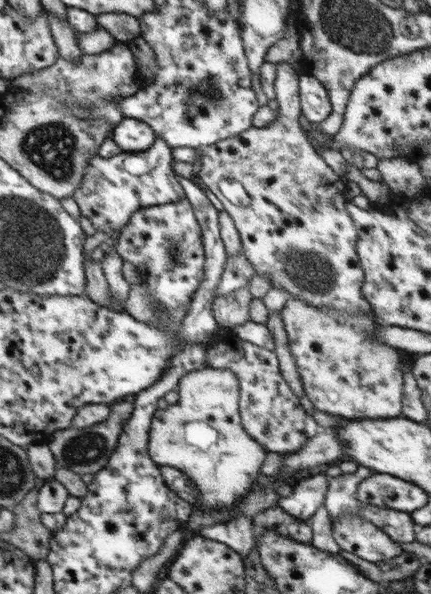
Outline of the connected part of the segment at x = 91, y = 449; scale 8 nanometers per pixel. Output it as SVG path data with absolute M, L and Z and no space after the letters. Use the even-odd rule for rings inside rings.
M123 401L110 405L111 413L107 420L96 423L94 426L84 428L69 428L55 433L54 440L47 445L54 453L57 459L57 466L71 470L77 474L95 474L99 472L109 460L117 440L126 423L129 421L134 410L134 404Z

